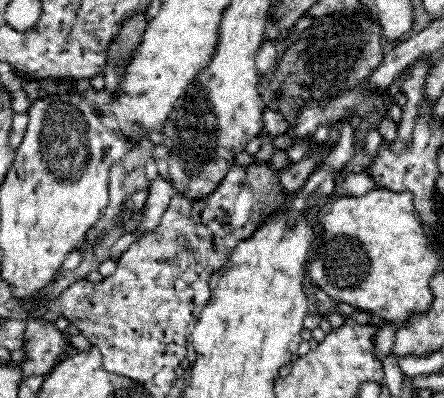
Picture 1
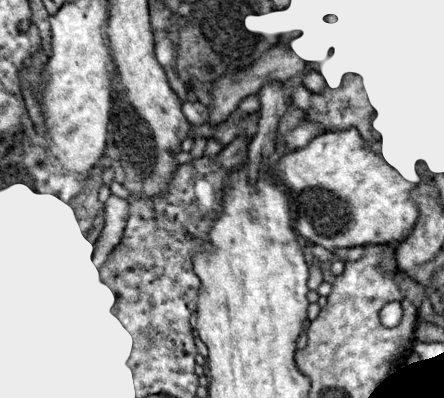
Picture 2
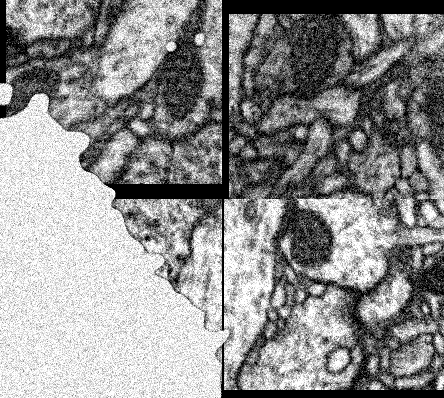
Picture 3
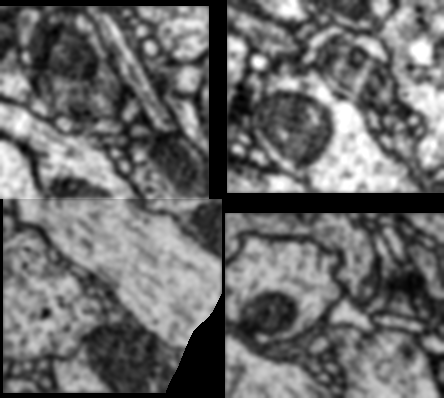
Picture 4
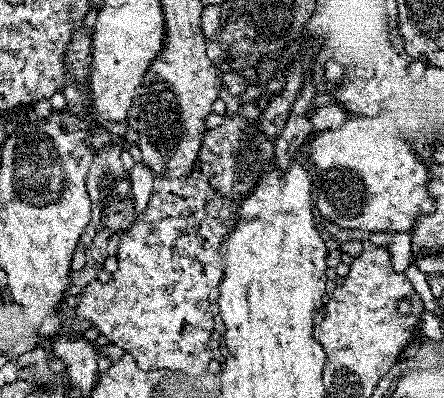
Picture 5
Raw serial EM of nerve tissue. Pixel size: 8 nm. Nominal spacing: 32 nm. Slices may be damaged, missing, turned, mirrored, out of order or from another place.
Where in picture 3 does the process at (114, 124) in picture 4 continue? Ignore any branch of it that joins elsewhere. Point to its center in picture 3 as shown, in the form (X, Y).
(251, 113)

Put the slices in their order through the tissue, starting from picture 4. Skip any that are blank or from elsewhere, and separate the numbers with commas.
4, 5, 1, 2, 3

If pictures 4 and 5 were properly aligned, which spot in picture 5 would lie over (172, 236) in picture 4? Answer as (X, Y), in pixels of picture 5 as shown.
(310, 369)

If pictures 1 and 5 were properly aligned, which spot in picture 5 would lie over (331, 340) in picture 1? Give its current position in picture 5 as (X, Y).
(354, 269)

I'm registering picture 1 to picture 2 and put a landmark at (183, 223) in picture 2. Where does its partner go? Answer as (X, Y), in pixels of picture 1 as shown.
(213, 231)

